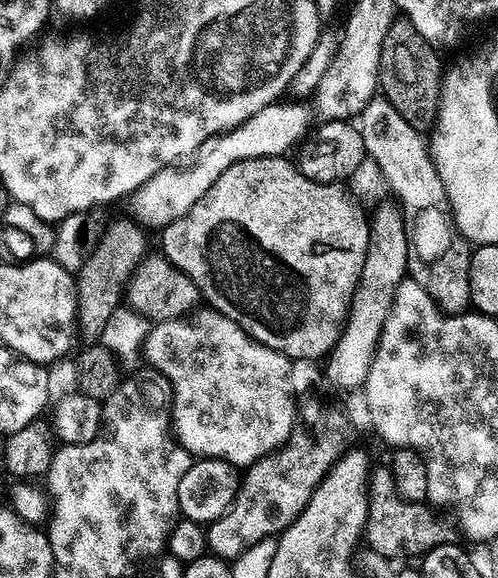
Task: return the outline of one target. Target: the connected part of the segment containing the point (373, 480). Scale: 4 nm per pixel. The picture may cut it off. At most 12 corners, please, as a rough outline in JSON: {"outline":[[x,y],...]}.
{"outline":[[369,475],[363,541],[390,559],[442,544],[438,514]]}

